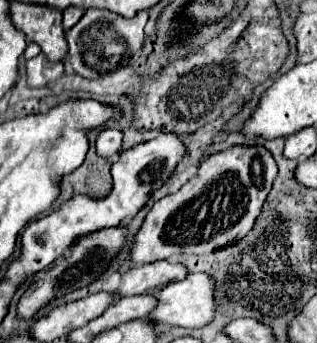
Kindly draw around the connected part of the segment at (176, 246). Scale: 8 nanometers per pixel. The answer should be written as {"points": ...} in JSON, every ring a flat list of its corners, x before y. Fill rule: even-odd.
{"points":[[231,146,211,154,201,162,199,172,189,182,175,194,167,194,153,204,143,228,135,236,131,260,135,264,175,260,181,254,209,254,233,244,255,226,275,176,277,164,265,146],[253,158,261,160,261,176,253,176,251,172]]}

